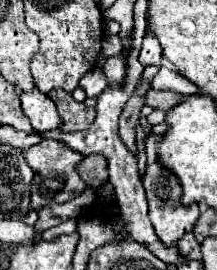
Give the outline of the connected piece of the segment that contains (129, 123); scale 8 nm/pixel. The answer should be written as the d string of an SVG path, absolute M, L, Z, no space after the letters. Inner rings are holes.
M141 75L141 83L137 87L137 93L129 99L129 103L125 103L125 109L121 113L121 119L119 119L119 135L123 139L123 143L135 153L137 145L135 145L135 125L139 121L139 113L141 113L141 107L145 105L145 93L149 91L149 81Z

